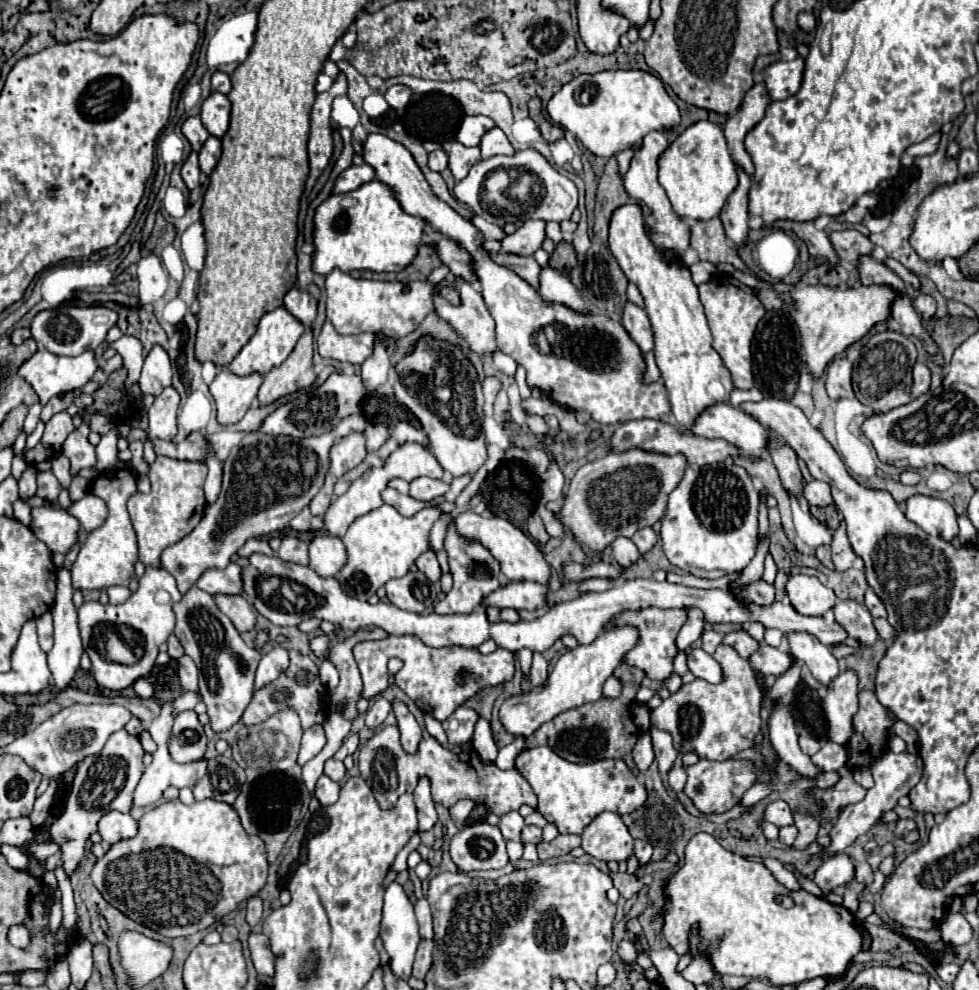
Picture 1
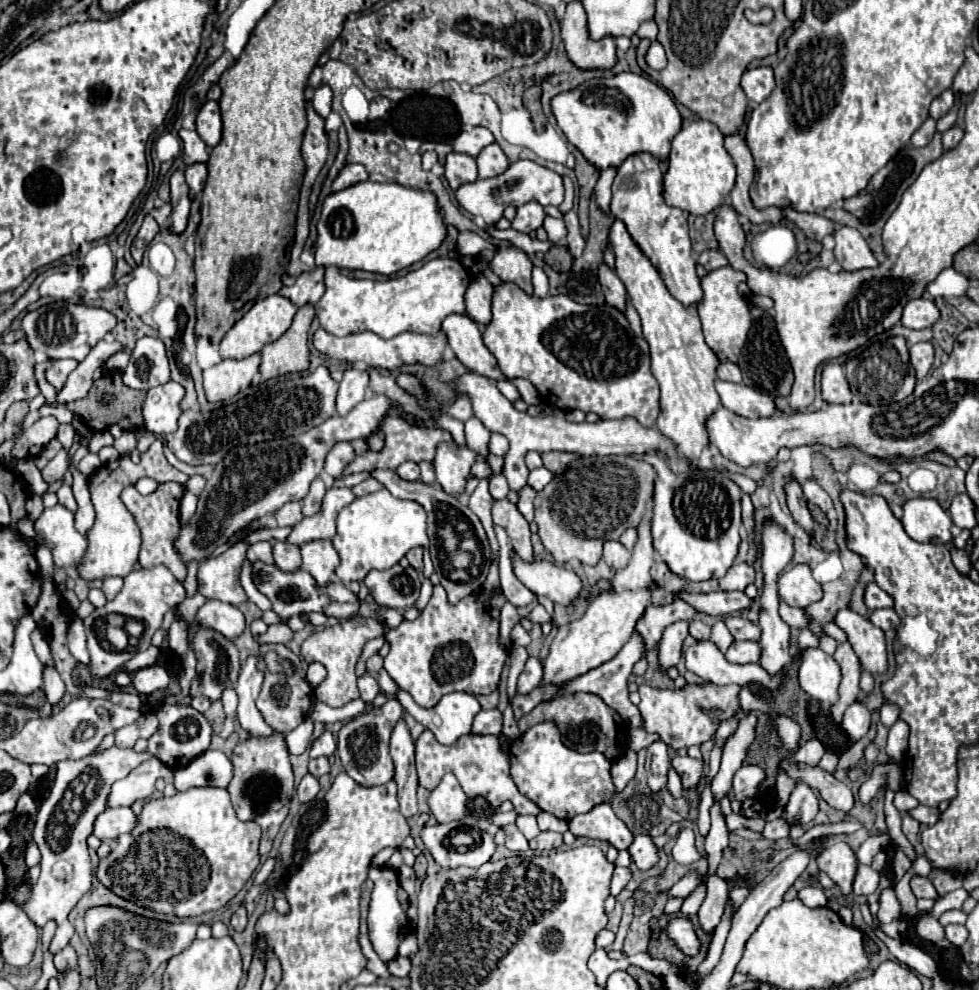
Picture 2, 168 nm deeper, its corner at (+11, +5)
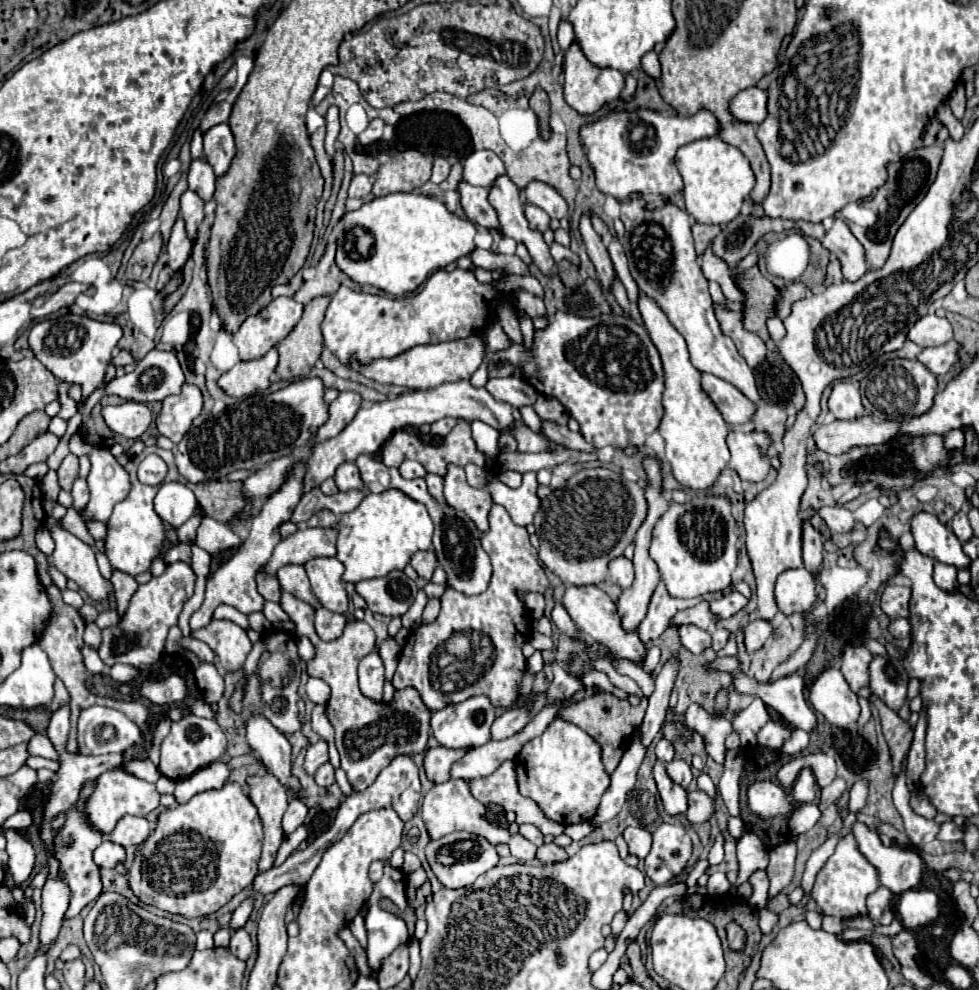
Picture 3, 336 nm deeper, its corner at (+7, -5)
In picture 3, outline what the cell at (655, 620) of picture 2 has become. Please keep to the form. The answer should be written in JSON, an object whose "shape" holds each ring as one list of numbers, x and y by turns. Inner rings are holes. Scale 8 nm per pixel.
{"shape":[[706,600,696,604,696,606,692,606,692,608,686,608,686,610,678,612,674,616,674,626,694,624,694,626,698,626,702,630,710,630,714,626,714,622,716,622,716,618,710,612,710,602,706,602]]}

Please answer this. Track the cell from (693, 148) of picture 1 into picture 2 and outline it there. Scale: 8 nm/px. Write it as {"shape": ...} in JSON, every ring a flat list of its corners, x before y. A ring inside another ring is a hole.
{"shape":[[694,120,684,124,682,130,672,140,672,150,668,156,668,170,662,178,662,194,668,206,676,206,688,214,708,214,724,204,736,178,736,168,728,156,722,132,718,126,706,120]]}

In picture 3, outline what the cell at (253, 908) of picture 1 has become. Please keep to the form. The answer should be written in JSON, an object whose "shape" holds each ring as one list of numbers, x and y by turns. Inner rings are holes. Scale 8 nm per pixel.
{"shape":[[240,928,240,930,236,930,236,932,232,934,230,952,232,952,236,958,244,960,244,962,250,958,250,954,252,954,252,940,250,940,250,936,246,934,244,928]]}

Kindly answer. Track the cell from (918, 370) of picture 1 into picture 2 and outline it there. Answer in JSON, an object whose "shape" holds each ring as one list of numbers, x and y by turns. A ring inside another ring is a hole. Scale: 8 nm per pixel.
{"shape":[[918,342,918,344,910,346,910,364,912,364,918,380,922,380,928,374,932,360,934,360,934,348,930,342]]}

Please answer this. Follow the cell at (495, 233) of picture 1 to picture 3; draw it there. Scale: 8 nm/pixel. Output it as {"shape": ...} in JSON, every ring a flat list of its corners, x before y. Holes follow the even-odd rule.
{"shape":[[556,242,550,246,550,254,554,256,554,260,556,260,556,262,566,259,575,265,580,265,579,257,575,255,570,248,564,248,564,246,556,244]]}

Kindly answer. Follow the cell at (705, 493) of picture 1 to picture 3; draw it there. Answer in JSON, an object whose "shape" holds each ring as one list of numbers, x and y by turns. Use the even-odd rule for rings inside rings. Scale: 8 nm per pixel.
{"shape":[[702,496,688,500,686,504,670,504,668,512,658,520,652,544,650,544,650,558,658,564,658,570,662,574,662,582,666,584,666,590,674,598,696,598,708,592,722,592,730,586,730,576,736,568,738,560,738,548,736,548,736,532,734,532,734,516,730,512,730,502,724,496]]}

